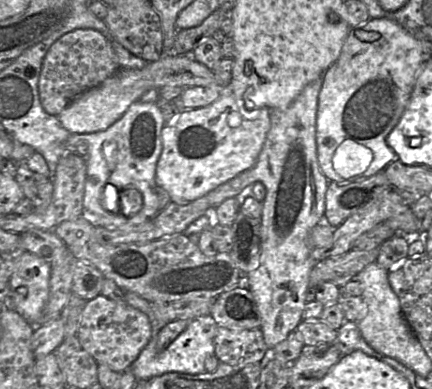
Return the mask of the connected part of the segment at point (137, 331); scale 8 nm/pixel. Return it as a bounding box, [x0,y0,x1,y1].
[78,294,152,372]

